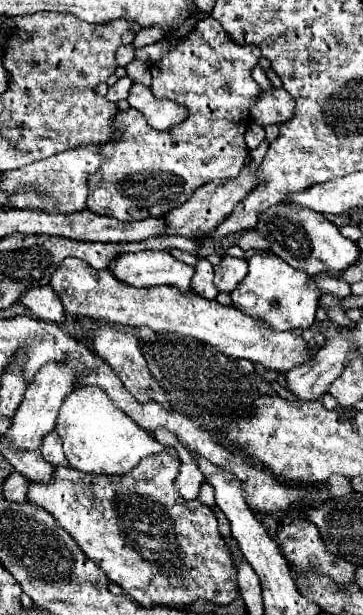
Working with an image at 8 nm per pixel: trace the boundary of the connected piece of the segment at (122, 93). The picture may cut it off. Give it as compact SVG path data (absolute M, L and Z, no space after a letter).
M122 77L122 79L118 79L116 85L112 85L112 87L108 89L106 99L112 101L112 103L118 103L118 101L122 101L122 99L128 99L128 91L130 91L130 87L132 87L130 77Z

